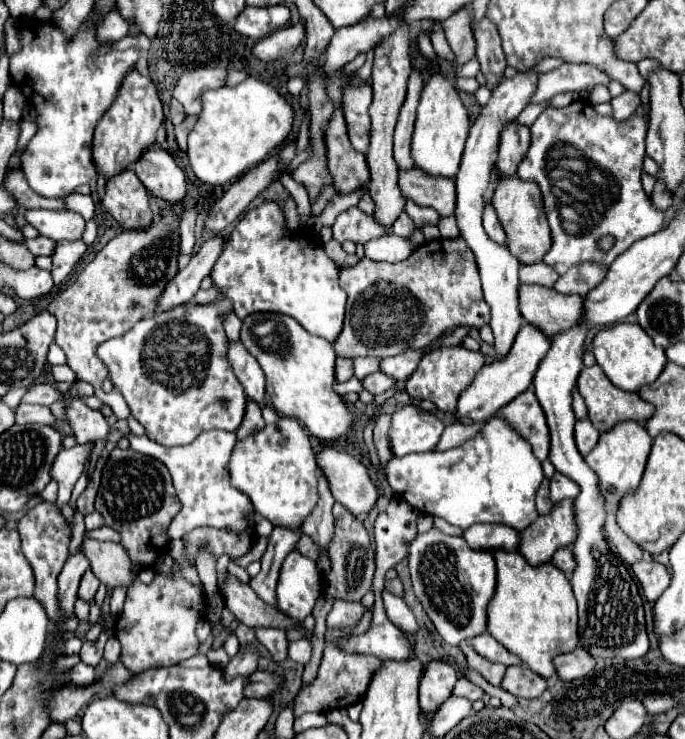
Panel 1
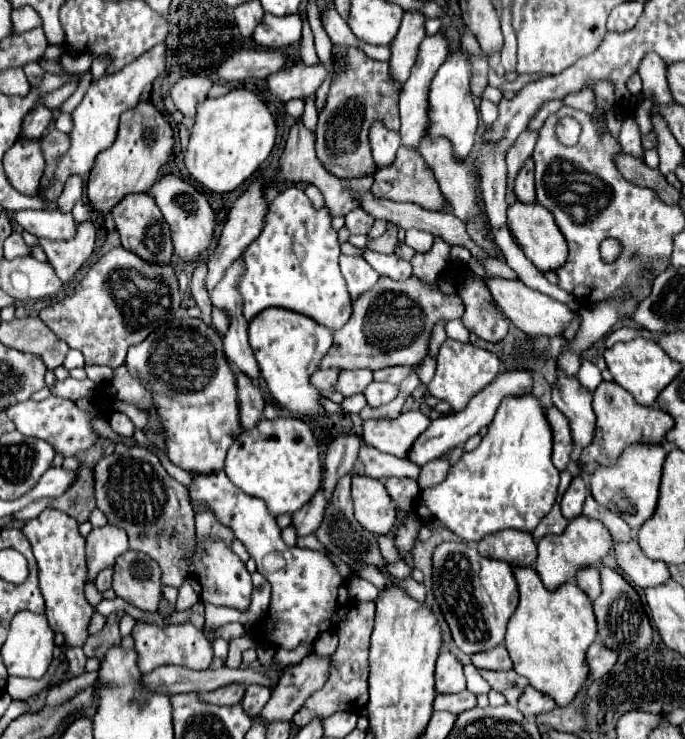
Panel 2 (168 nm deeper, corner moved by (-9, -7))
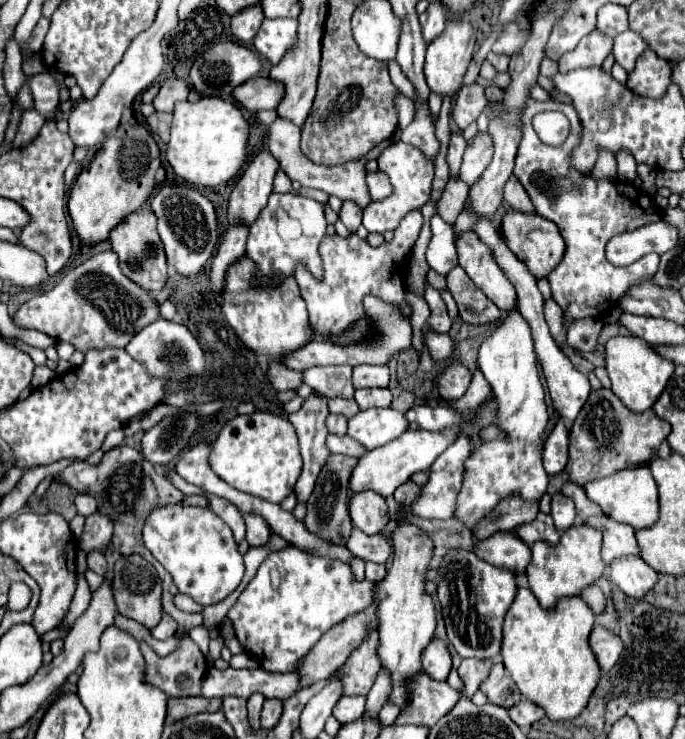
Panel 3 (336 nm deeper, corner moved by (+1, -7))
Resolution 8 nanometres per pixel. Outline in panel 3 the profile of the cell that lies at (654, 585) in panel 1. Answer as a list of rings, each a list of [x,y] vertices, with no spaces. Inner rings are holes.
[[[590,516],[588,520],[584,520],[584,524],[600,530],[604,534],[602,558],[608,566],[614,558],[628,556],[628,554],[636,554],[636,556],[640,554],[632,526],[620,524],[610,516]]]

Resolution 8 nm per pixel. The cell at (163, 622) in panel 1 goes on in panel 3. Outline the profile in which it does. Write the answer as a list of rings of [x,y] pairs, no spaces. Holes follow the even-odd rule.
[[[184,638],[182,644],[178,646],[176,652],[172,652],[170,656],[162,658],[158,656],[148,644],[140,644],[140,650],[142,650],[142,656],[146,660],[146,680],[154,686],[158,686],[162,692],[166,692],[168,696],[172,698],[182,698],[182,696],[200,696],[200,688],[202,688],[202,678],[206,674],[206,658],[204,654],[200,652],[200,648],[190,640],[190,638]]]

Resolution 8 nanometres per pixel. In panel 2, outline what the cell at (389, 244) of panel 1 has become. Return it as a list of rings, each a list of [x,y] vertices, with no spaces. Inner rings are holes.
[[[364,250],[364,258],[382,276],[386,274],[394,280],[398,280],[398,278],[402,280],[402,278],[410,278],[410,274],[412,274],[412,264],[398,258],[396,254],[378,254],[372,250]]]

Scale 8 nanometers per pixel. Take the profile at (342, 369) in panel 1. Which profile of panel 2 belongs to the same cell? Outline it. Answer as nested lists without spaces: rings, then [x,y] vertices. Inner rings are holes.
[[[330,368],[330,370],[318,370],[312,374],[312,384],[320,390],[328,390],[328,392],[334,392],[336,390],[336,380],[338,380],[338,374],[340,370],[336,368]]]

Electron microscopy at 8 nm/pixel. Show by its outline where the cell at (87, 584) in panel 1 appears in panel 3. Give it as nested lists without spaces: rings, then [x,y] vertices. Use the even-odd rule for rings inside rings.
[[[100,550],[88,552],[88,568],[94,570],[96,574],[104,576],[106,574],[106,556],[104,556],[104,552],[100,552]]]

